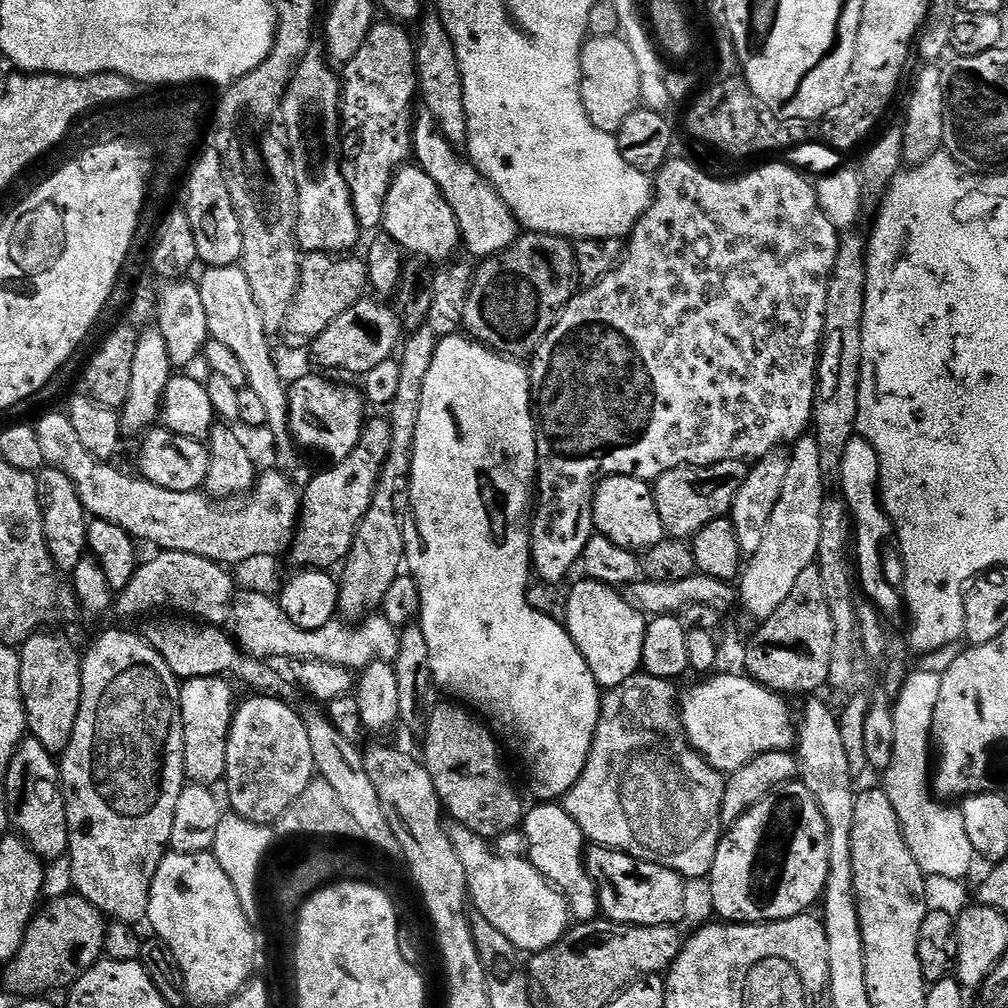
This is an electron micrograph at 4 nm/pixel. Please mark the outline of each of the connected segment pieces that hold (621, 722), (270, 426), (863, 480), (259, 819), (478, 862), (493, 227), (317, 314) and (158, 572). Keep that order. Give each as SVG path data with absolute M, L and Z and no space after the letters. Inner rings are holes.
M637 674L626 678L626 682L622 682L622 686L607 689L603 693L600 701L600 717L594 734L594 742L590 746L588 761L576 785L563 796L562 807L570 814L570 818L574 818L574 822L578 822L578 826L584 831L585 837L593 845L612 848L615 852L627 852L636 860L645 860L646 862L654 862L658 866L666 866L680 876L692 881L698 879L699 876L707 877L714 866L716 847L720 845L722 835L720 815L722 814L725 777L716 768L711 768L708 761L688 743L684 728L680 724L676 687L677 685L673 681L654 678L647 674Z
M233 266L231 268L209 268L203 269L204 277L198 280L202 302L206 305L206 322L208 323L208 335L211 339L224 343L229 350L234 350L238 362L242 362L242 370L246 370L248 387L254 390L254 394L262 397L262 403L266 405L266 425L267 431L272 431L276 435L276 452L280 455L279 467L288 470L288 467L296 460L297 445L294 443L288 430L288 388L286 380L280 377L280 372L276 369L276 360L272 357L270 337L264 323L262 313L258 311L258 302L254 302L254 290L250 290L250 282L246 278L243 267Z
M853 438L846 446L846 458L842 458L842 490L844 491L844 503L850 509L851 519L854 521L854 568L858 573L858 584L863 595L873 602L881 613L901 611L902 596L892 585L889 576L880 576L880 560L876 557L876 540L885 529L880 526L873 527L868 532L867 524L870 521L870 497L874 494L874 481L876 477L876 463L873 461L872 448L865 440Z
M258 694L233 713L224 787L231 811L251 824L273 825L316 776L307 723L288 705L278 697Z
M452 822L447 825L450 842L456 846L456 853L462 862L462 870L466 870L468 895L473 909L478 911L479 919L485 920L490 926L502 930L506 938L521 953L535 954L552 948L564 937L570 927L570 901L555 884L540 873L524 856L502 856L495 851L484 849L485 837L474 834L466 826Z
M427 114L415 117L412 151L415 163L426 170L434 182L438 182L438 190L442 190L446 202L450 202L450 210L454 210L454 218L458 218L460 238L465 249L468 247L479 258L491 258L499 256L516 241L518 225L510 206L502 202L496 187L472 165L471 160L456 153L459 151Z
M309 252L300 261L300 281L290 306L290 314L284 323L282 341L288 348L307 349L338 318L346 314L350 306L365 299L369 291L368 266L356 254L329 254L327 252Z
M162 550L156 555L150 562L137 567L134 578L115 599L115 612L117 610L122 616L144 616L170 604L176 609L173 611L207 625L222 626L231 619L236 586L223 565L182 551Z

